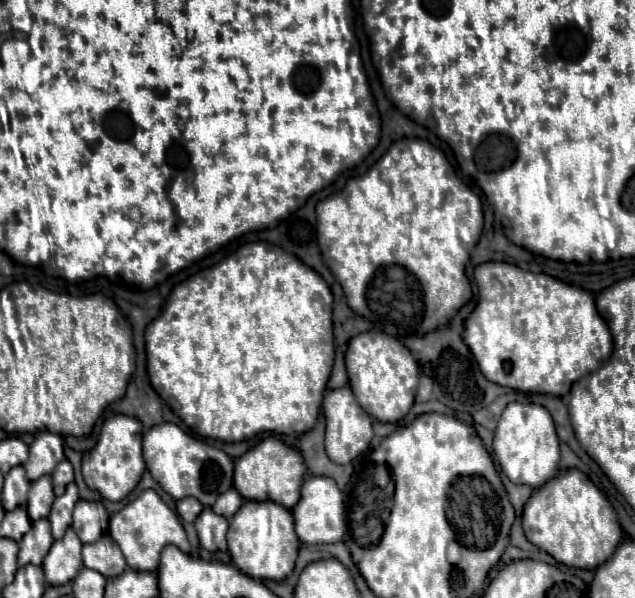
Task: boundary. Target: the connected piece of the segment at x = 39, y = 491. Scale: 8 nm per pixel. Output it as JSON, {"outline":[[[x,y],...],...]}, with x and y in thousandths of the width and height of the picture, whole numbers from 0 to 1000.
{"outline":[[[66,796],[47,809],[44,823],[44,863],[47,870],[63,870],[79,860],[85,839],[85,823],[82,823],[82,803],[79,796]]]}

